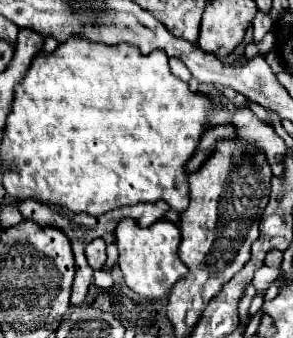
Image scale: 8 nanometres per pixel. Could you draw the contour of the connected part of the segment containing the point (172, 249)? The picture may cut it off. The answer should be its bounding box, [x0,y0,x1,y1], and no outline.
[115,219,187,299]

